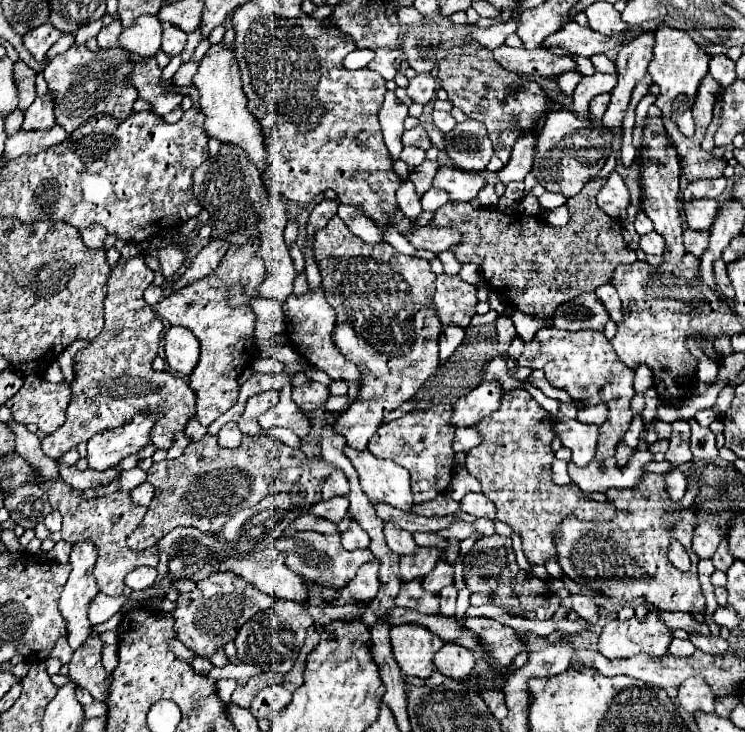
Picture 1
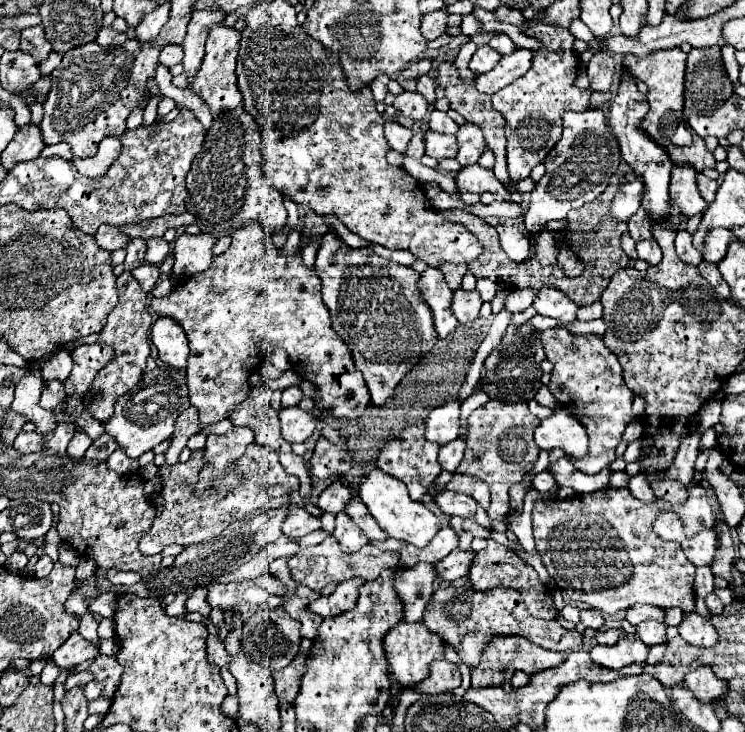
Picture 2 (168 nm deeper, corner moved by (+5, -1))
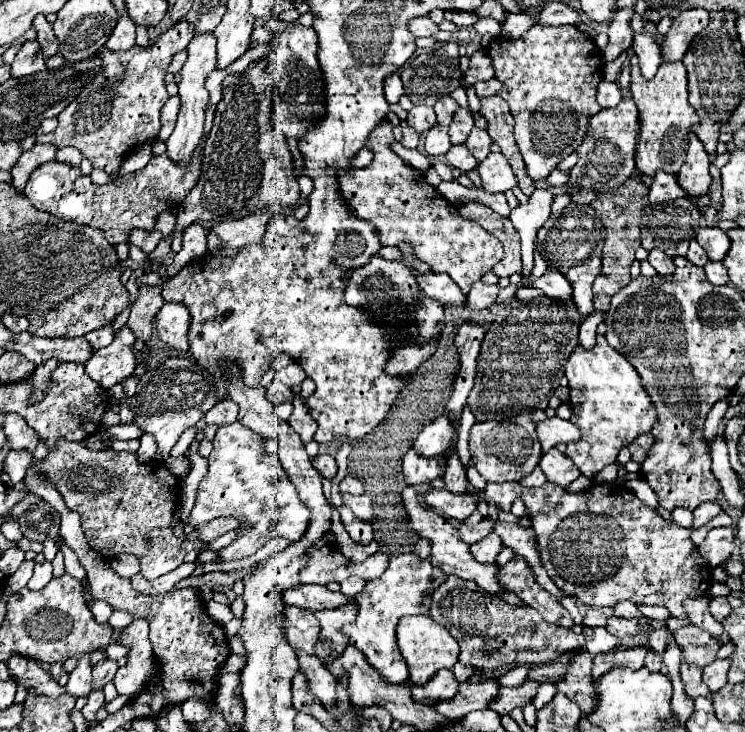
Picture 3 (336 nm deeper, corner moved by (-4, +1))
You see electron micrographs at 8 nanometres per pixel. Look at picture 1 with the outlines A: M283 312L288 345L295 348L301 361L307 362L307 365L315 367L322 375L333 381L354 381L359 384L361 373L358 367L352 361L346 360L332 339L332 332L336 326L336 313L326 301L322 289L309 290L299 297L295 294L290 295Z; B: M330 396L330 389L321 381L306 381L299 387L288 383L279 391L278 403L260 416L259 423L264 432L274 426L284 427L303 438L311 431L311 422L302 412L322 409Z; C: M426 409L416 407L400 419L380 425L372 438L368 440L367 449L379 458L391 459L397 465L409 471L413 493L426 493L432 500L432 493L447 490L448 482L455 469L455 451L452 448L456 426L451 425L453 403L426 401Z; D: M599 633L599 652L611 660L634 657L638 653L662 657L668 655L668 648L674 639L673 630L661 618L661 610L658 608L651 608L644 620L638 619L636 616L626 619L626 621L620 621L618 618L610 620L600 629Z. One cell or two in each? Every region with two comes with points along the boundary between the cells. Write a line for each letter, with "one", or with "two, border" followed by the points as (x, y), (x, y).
A: one
B: two, border (292, 386), (291, 399), (303, 410)
C: one
D: one

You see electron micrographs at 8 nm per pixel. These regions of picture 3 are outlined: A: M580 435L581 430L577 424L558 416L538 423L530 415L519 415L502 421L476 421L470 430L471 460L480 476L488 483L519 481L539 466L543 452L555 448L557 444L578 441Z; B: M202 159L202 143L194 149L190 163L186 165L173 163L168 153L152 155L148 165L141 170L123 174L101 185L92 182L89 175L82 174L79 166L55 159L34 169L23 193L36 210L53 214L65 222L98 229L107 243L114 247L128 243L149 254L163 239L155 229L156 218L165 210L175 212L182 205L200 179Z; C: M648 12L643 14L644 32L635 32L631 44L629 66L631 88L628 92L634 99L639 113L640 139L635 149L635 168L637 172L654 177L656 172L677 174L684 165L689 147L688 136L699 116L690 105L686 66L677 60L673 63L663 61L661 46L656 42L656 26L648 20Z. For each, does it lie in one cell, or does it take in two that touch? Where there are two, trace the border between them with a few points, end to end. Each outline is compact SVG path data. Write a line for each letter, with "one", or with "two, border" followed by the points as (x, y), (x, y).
A: two, border (537, 423), (535, 425), (535, 432), (538, 443), (543, 451)
B: two, border (155, 229), (149, 230), (142, 227), (134, 227), (126, 235), (127, 242)
C: two, border (631, 52), (637, 57), (639, 70), (647, 78), (653, 76), (657, 67), (663, 61)

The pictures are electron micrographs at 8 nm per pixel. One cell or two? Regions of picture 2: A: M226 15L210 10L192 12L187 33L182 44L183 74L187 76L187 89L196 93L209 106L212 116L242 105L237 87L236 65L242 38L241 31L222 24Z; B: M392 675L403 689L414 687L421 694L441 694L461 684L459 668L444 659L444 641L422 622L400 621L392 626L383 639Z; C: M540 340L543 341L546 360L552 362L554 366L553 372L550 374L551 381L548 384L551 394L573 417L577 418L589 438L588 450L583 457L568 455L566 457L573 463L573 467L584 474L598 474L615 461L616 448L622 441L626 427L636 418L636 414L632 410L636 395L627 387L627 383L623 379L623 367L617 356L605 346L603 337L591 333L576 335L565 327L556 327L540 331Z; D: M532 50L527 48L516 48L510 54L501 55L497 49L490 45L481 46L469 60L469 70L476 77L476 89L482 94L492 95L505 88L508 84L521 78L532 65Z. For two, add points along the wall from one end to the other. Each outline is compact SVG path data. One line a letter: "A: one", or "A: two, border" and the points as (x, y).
A: two, border (221, 23), (213, 24), (207, 31), (204, 55), (199, 71), (191, 83), (192, 91)
B: two, border (443, 659), (435, 660), (429, 666), (428, 676), (413, 686)
C: one
D: two, border (502, 55), (491, 69), (475, 76)

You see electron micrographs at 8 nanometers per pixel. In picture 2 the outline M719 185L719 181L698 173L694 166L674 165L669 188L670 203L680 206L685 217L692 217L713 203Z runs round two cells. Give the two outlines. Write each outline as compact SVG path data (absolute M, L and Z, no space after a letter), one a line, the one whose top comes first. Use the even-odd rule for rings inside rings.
M687 164L674 165L671 171L670 203L680 206L685 217L699 214L708 207L708 203L699 193L697 175L698 170Z
M698 173L697 184L702 198L708 204L712 204L716 197L718 186L720 185L719 181L709 179L707 176L704 176L703 173Z

